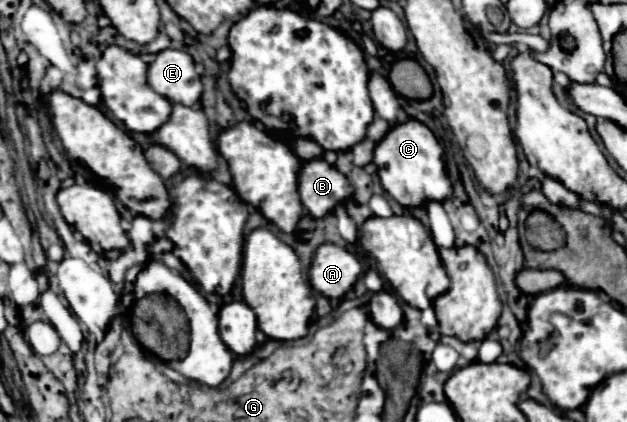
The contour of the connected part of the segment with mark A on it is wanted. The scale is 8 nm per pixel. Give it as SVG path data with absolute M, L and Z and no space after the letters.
M322 244L310 266L310 286L330 300L340 300L348 294L362 276L360 262L336 244Z

